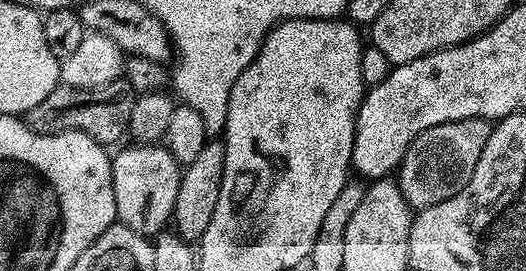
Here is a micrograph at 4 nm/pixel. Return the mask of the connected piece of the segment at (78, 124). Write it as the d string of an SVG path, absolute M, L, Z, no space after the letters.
M126 80L110 82L101 88L69 88L60 84L37 104L37 108L25 115L25 121L42 134L60 134L66 130L85 132L103 147L111 148L122 134L128 133L129 116L136 97L135 90Z

